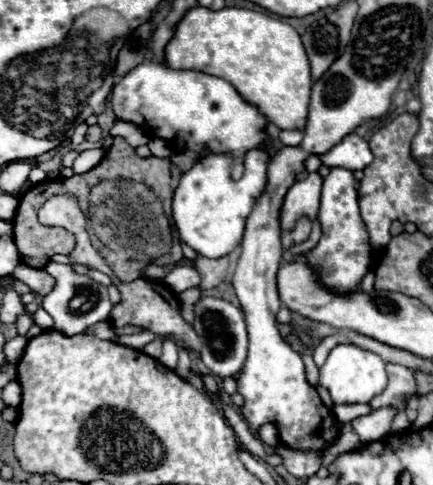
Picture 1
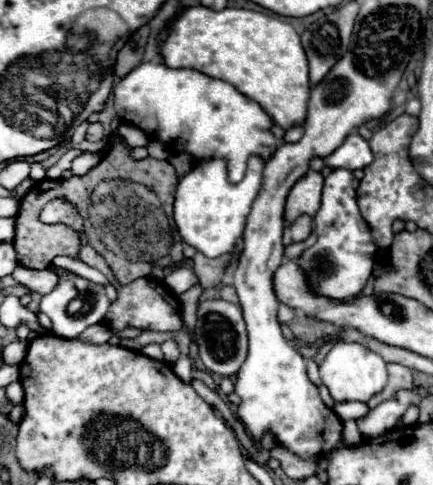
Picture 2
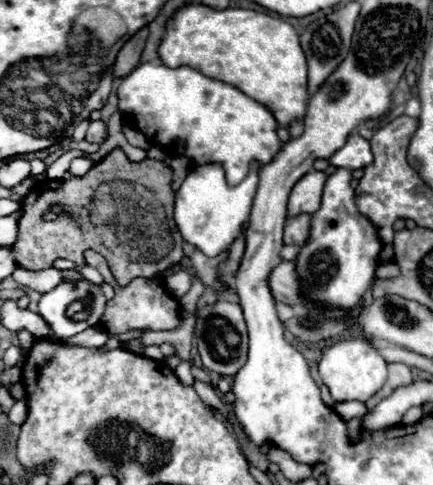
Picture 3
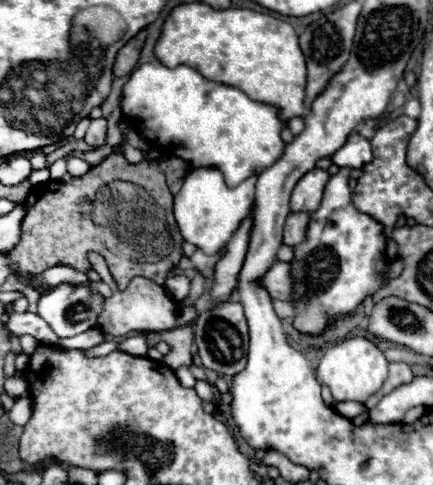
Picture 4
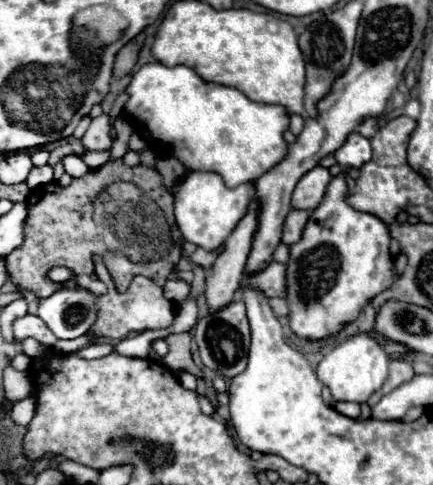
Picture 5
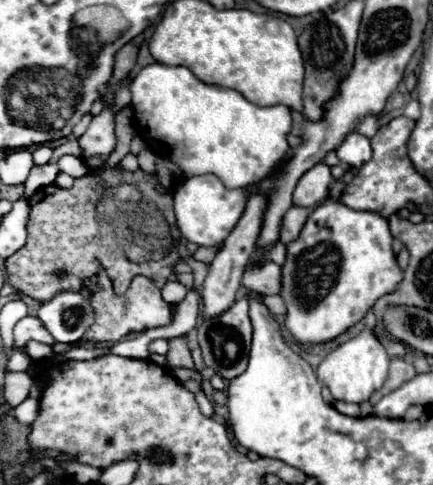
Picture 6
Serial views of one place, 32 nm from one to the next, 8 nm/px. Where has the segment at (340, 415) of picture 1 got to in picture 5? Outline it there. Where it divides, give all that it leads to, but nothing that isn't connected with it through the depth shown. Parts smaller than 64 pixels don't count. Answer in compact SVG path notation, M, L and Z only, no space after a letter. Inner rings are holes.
M336 402L334 408L336 408L340 414L348 416L348 418L358 418L358 416L360 416L360 406L354 404L354 402Z

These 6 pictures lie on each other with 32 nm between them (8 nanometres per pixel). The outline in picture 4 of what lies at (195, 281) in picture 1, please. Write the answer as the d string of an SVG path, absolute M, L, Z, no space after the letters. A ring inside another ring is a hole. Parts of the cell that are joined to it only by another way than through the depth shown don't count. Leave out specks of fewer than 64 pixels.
M172 276L166 280L164 284L166 288L166 294L176 300L176 302L182 302L186 296L188 296L188 290L190 290L190 282L186 276Z

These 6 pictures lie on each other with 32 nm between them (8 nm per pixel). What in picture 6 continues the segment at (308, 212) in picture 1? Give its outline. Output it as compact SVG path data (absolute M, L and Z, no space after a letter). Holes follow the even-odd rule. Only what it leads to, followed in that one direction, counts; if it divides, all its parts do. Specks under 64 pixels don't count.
M318 162L298 180L294 190L294 204L300 204L304 208L314 208L316 204L328 198L330 184L332 184L330 166L324 162Z

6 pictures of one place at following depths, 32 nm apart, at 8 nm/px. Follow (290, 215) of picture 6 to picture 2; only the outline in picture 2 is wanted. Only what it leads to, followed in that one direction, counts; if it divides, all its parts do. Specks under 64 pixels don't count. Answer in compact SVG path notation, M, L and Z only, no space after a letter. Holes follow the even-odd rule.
M302 214L284 228L284 244L304 242L310 236L310 232L312 232L312 218Z

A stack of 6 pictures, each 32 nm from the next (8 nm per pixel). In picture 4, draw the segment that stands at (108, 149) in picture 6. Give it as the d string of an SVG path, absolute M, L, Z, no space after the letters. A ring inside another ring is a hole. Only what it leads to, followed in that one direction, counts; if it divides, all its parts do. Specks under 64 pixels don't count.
M96 118L90 122L90 128L84 136L84 142L90 146L90 148L102 148L106 144L106 130L108 130L108 124L106 124L106 118Z

